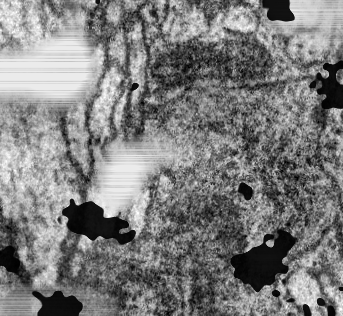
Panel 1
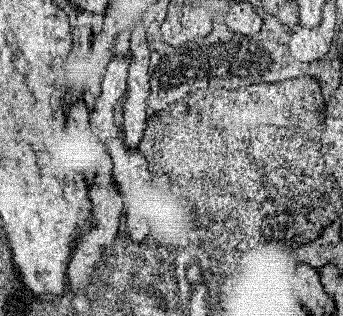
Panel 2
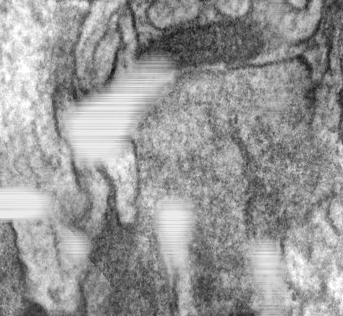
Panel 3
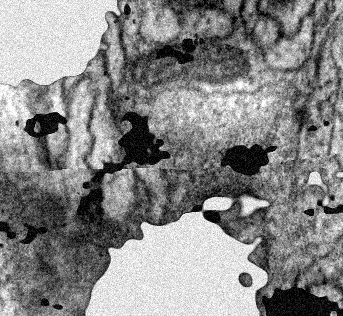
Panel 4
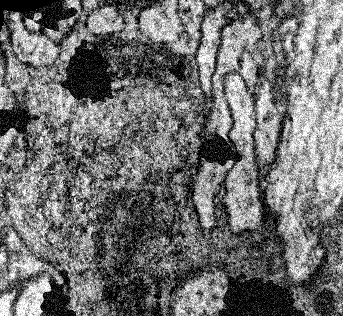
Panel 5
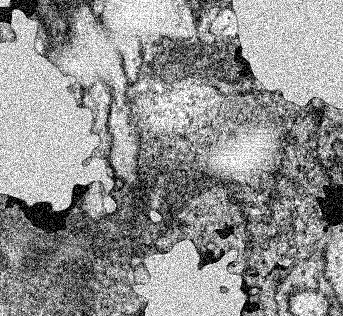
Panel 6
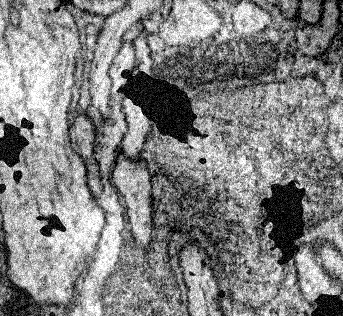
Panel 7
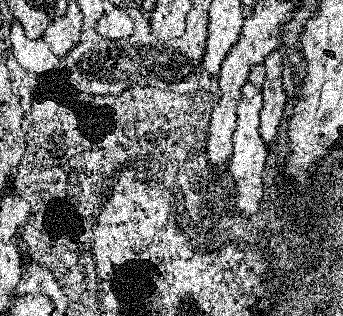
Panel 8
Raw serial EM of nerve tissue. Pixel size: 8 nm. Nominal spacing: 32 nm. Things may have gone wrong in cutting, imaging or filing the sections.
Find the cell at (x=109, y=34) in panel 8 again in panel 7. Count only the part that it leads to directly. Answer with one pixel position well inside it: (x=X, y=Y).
(x=248, y=19)

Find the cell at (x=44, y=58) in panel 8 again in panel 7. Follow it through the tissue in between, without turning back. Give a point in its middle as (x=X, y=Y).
(x=312, y=42)

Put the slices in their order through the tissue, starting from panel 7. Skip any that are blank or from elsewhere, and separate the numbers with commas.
7, 3, 2, 1, 5, 4, 6, 8

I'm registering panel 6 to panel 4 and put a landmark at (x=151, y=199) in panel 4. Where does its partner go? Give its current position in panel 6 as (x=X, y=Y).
(x=132, y=201)

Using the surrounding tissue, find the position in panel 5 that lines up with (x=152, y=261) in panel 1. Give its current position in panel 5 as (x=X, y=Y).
(x=190, y=261)

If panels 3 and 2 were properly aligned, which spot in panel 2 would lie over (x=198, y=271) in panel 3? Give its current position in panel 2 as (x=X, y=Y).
(x=211, y=288)

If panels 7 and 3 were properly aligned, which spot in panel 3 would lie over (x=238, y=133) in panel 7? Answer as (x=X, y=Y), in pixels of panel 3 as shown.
(x=225, y=116)

